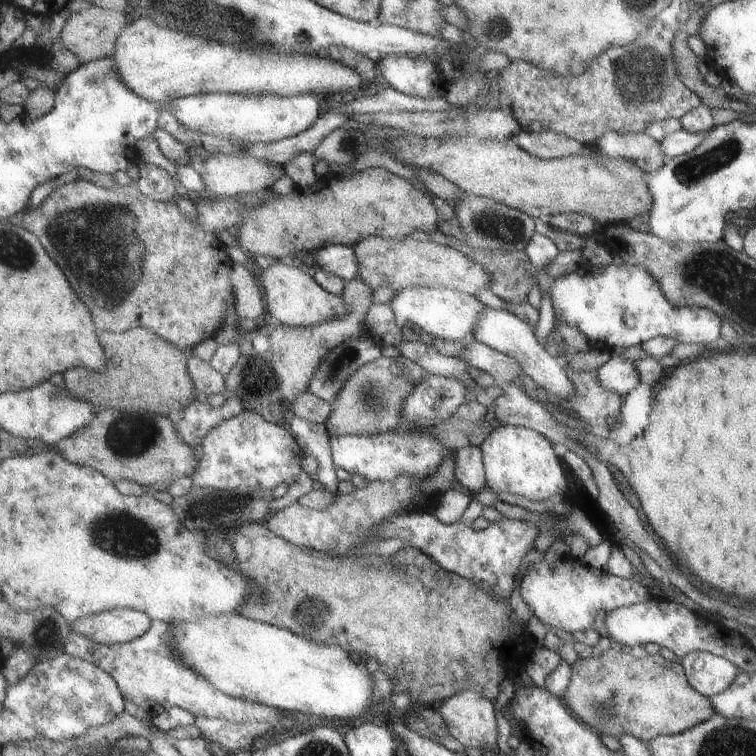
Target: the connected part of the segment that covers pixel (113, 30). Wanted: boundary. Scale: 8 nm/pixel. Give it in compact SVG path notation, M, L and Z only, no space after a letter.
M97 6L73 12L61 32L61 40L67 46L67 50L77 58L79 66L91 64L97 60L107 60L115 56L115 44L119 40L119 34L129 26L131 22L129 12L115 12L115 10L103 10Z

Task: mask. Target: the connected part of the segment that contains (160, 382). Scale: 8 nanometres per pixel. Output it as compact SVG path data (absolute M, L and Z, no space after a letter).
M139 326L129 328L125 332L99 332L99 340L103 342L103 348L107 350L107 368L103 374L95 372L65 372L65 388L75 394L81 400L87 400L95 404L101 410L113 410L113 412L153 412L153 414L165 414L165 416L177 416L179 412L185 412L191 408L191 404L197 402L199 390L195 388L195 382L189 374L189 356L185 350L179 348L179 344L173 344L171 340L159 336L155 330Z

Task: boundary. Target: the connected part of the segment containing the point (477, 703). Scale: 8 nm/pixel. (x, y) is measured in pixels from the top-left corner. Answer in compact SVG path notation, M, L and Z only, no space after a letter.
M475 690L461 692L439 708L447 720L449 732L469 750L497 748L499 722L495 716L495 702L487 700Z

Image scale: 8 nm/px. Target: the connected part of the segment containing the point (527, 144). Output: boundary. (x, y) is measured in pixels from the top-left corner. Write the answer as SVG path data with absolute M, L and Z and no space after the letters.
M555 130L521 132L511 140L531 156L537 156L541 160L559 160L559 158L583 154L583 150L587 148L583 142L577 142L575 138Z

